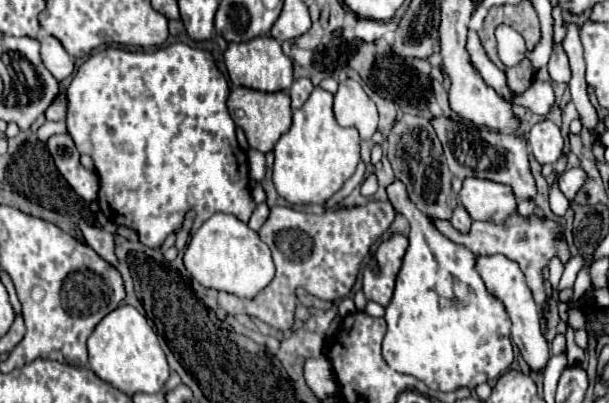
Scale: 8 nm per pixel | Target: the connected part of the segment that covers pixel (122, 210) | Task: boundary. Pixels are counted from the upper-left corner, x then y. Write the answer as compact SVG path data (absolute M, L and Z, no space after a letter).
M173 43L173 45L161 47L151 53L147 53L147 51L131 53L131 51L117 49L117 47L109 47L109 49L103 49L95 55L91 55L83 65L79 65L71 85L67 87L67 101L69 101L69 105L67 105L67 131L73 137L79 153L83 151L83 153L91 155L95 161L95 169L97 169L99 183L101 183L97 203L99 203L103 215L117 225L125 225L125 227L137 231L141 243L145 243L147 247L153 247L153 249L159 249L171 231L181 229L185 213L189 209L197 211L195 229L201 223L205 223L213 213L233 213L243 223L247 223L247 217L251 217L251 209L255 209L255 203L253 203L251 193L247 193L247 153L241 151L237 145L235 123L233 123L233 119L227 111L227 105L225 105L227 97L229 97L229 85L227 85L223 73L217 69L211 53L203 51L203 49L193 49L185 43Z

